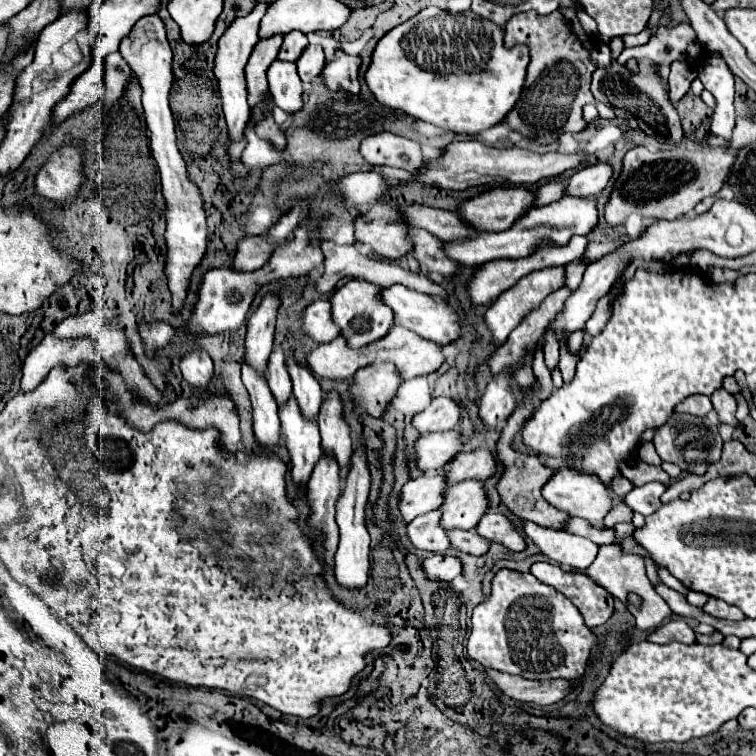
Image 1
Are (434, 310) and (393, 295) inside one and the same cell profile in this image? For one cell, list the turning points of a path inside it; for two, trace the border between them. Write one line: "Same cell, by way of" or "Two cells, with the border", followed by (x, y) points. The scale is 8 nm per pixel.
Same cell, by way of (406, 311)

